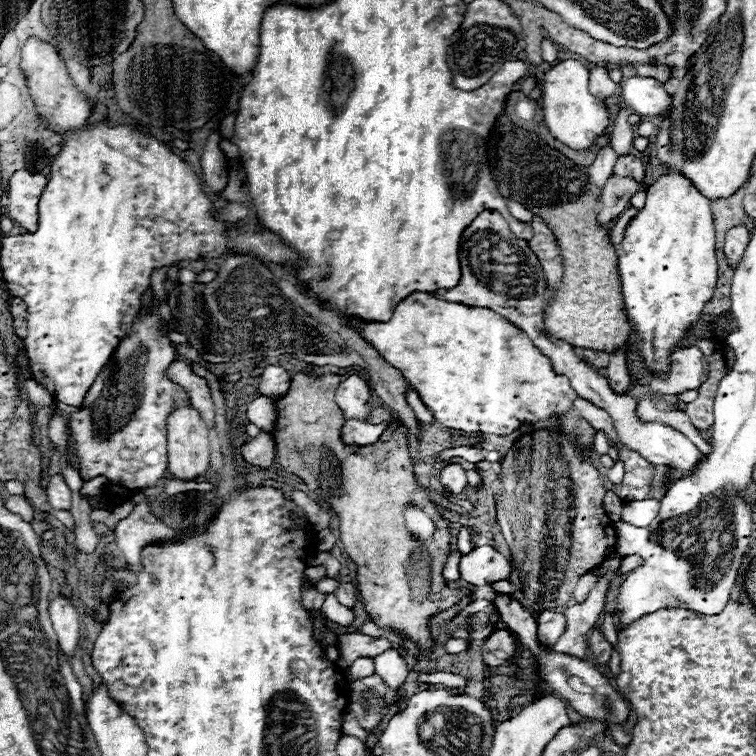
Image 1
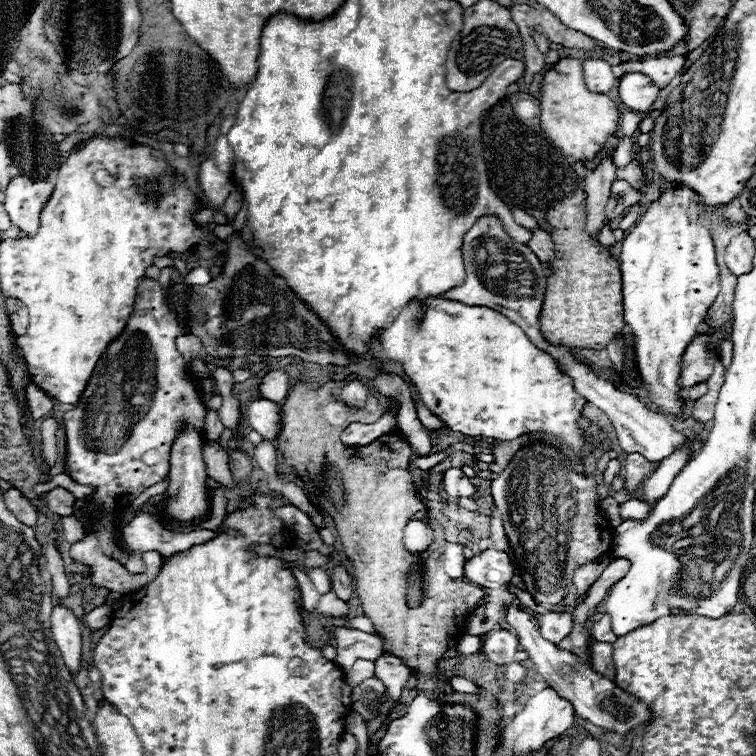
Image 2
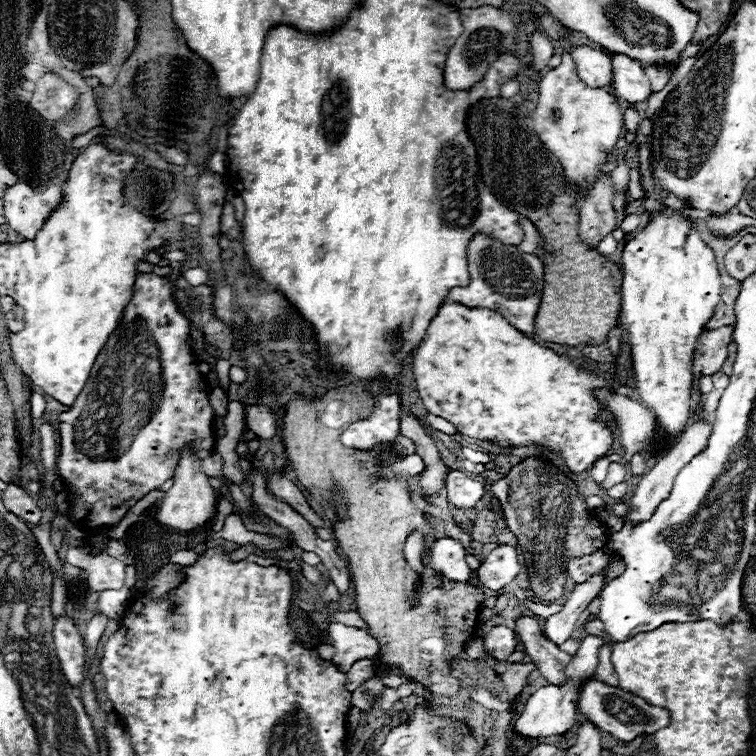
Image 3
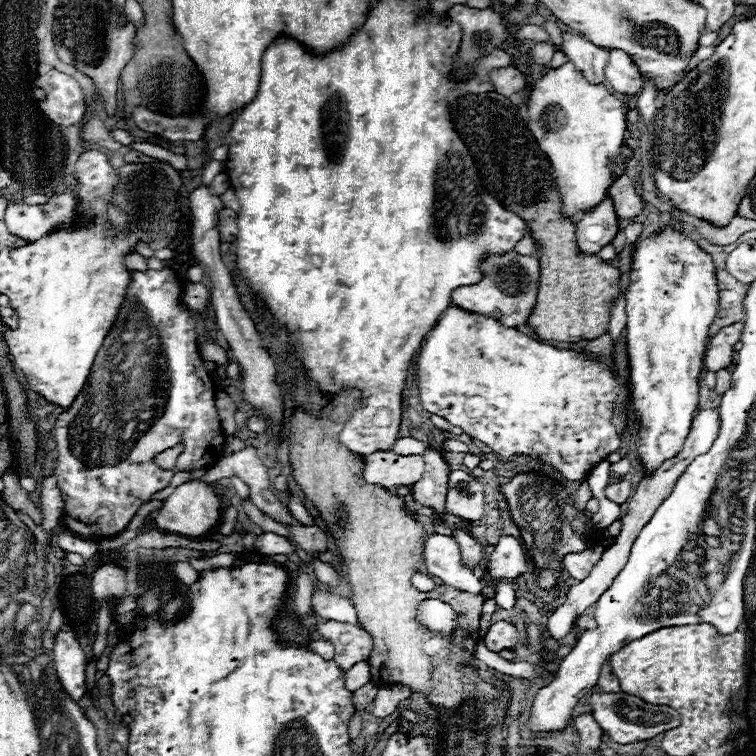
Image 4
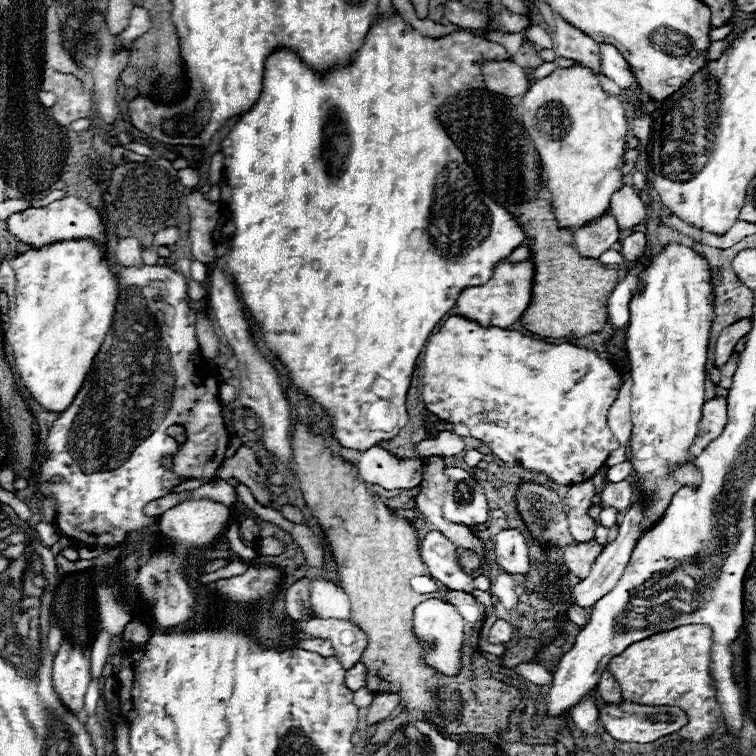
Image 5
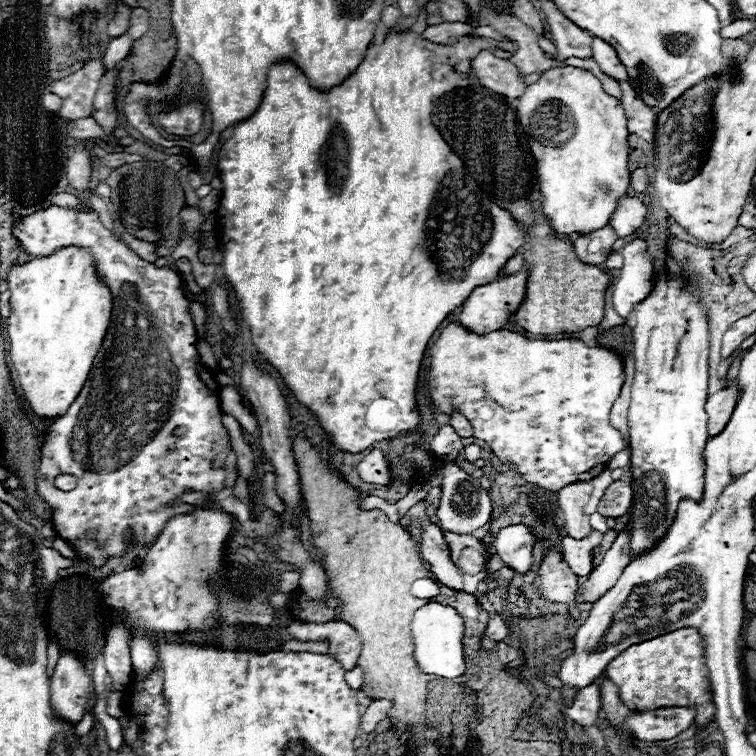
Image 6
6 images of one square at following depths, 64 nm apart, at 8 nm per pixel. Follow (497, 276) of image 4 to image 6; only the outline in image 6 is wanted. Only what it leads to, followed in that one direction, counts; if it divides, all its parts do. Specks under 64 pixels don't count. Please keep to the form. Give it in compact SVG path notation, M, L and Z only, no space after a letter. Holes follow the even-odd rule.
M526 272L510 278L498 278L492 284L476 288L462 306L460 324L476 334L500 330L524 298Z

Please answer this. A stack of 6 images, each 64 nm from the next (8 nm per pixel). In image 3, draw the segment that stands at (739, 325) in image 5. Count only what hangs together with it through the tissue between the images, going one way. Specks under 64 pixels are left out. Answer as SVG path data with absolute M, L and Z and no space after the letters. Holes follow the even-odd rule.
M722 326L712 332L704 332L696 346L694 374L712 376L716 374L728 358L728 344L732 342L734 326Z

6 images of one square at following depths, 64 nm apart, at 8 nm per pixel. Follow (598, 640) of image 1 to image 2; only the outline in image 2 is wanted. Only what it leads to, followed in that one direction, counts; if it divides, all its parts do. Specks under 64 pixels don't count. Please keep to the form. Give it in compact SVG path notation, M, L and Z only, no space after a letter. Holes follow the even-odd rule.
M592 640L592 668L600 676L606 676L608 680L614 682L616 668L612 664L612 644L604 644L604 642Z

